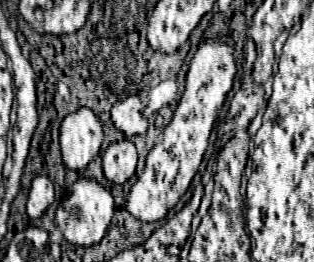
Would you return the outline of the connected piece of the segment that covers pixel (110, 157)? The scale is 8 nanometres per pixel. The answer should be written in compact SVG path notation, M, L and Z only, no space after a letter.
M121 140L111 144L103 152L103 172L109 182L125 184L137 166L137 150L129 140Z

